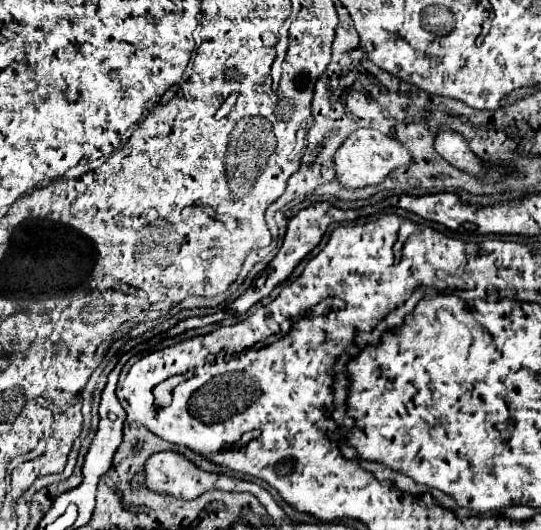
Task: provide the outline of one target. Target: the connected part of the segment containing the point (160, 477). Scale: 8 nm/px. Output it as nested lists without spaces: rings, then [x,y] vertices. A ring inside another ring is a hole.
[[[173,451],[151,455],[143,467],[143,473],[145,473],[145,487],[149,491],[161,493],[161,495],[171,495],[171,497],[183,499],[183,501],[193,501],[211,489],[219,489],[219,491],[251,491],[253,489],[253,487],[249,487],[249,483],[243,483],[237,477],[205,473]]]

